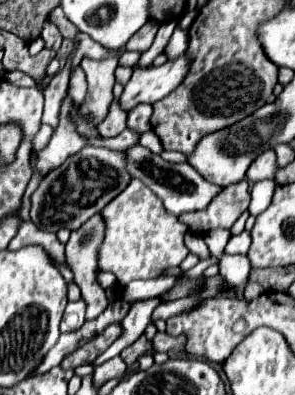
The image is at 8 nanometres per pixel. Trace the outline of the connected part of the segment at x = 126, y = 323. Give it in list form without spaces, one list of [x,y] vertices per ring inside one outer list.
[[[145,299],[133,303],[131,309],[129,309],[129,313],[127,313],[121,321],[121,325],[123,325],[123,335],[121,335],[103,355],[99,355],[99,357],[93,361],[93,365],[97,367],[97,365],[113,359],[113,357],[117,357],[117,355],[121,353],[121,349],[129,347],[139,335],[143,335],[145,327],[147,327],[149,321],[151,321],[151,313],[153,313],[153,309],[155,309],[157,305],[159,305],[159,299]]]

